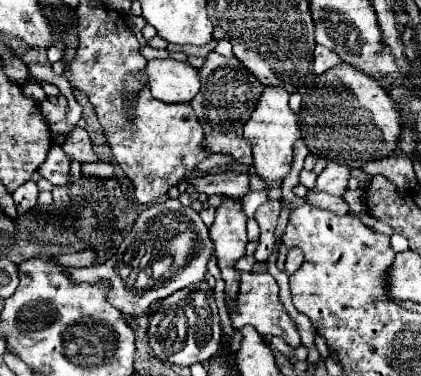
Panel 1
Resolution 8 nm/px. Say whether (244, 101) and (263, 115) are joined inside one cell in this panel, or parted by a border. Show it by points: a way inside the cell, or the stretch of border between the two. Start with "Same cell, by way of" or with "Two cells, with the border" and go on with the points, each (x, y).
Two cells, with the border (244, 135), (244, 124), (247, 123), (252, 112), (255, 111), (257, 101), (259, 101), (266, 88)

